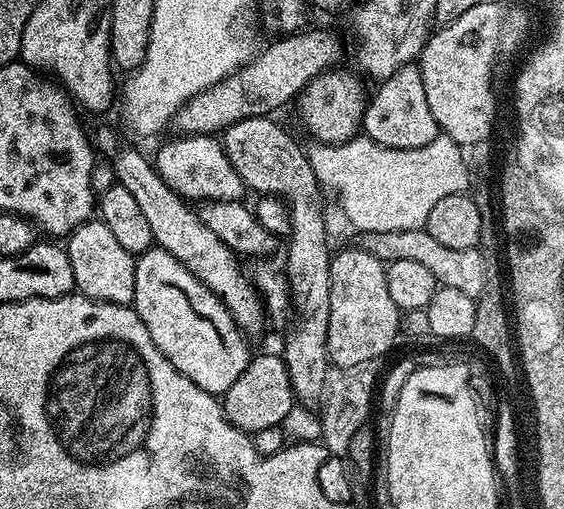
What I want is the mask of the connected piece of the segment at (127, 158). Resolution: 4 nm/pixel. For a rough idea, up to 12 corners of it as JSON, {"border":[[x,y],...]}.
{"border":[[127,147],[117,183],[154,242],[224,303],[244,335],[265,312],[240,256]]}

